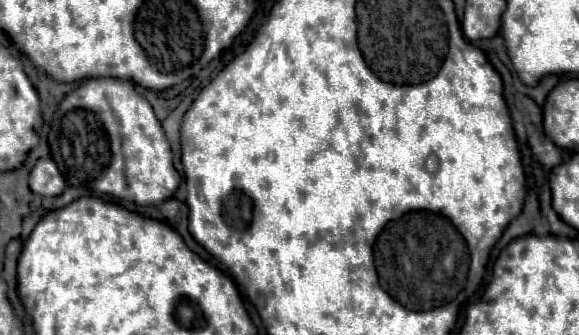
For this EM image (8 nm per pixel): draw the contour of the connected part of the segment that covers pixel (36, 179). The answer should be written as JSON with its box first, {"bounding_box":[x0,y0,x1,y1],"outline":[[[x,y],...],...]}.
{"bounding_box":[29,157,65,197],"outline":[[[43,157],[35,163],[29,175],[29,187],[33,193],[45,195],[45,197],[55,197],[63,193],[65,181],[51,157]]]}

